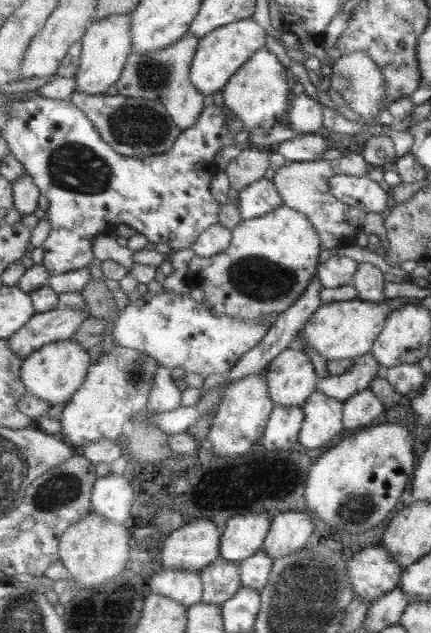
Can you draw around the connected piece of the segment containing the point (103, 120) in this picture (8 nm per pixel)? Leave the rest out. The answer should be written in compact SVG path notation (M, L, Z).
M76 92L71 101L87 112L102 136L118 151L129 157L145 157L171 151L183 128L174 120L166 104L123 95L84 94Z

